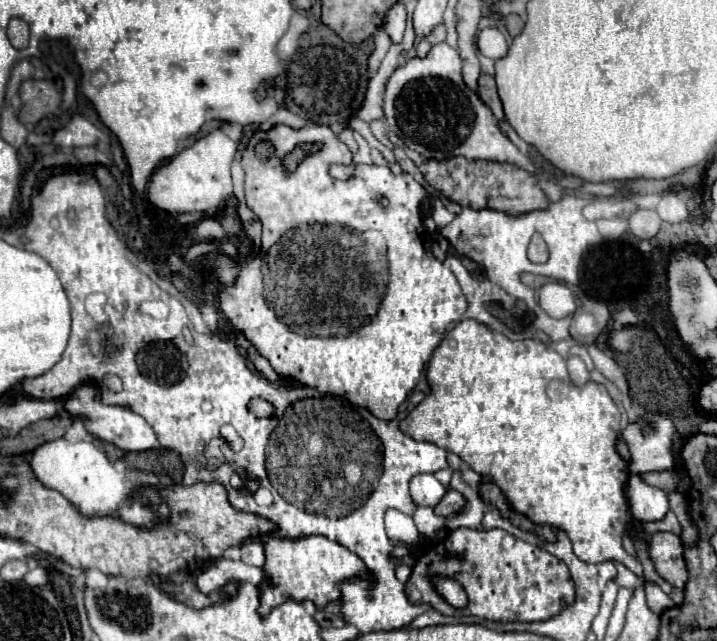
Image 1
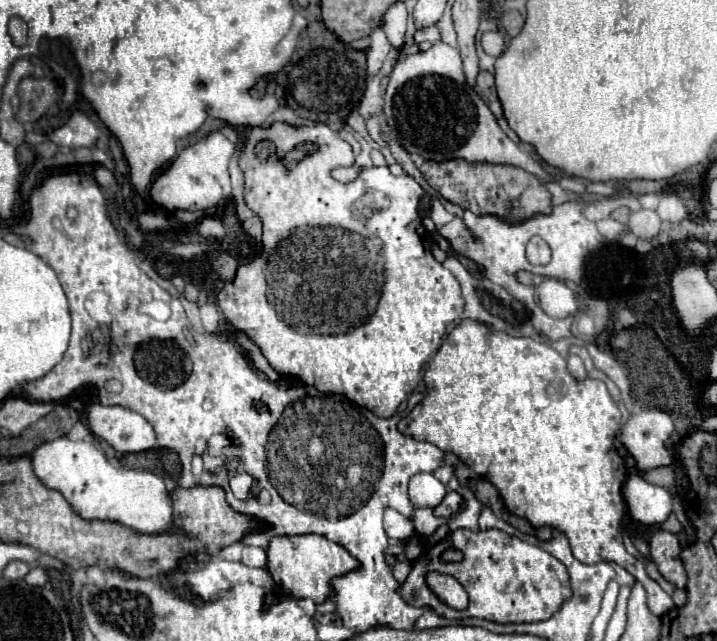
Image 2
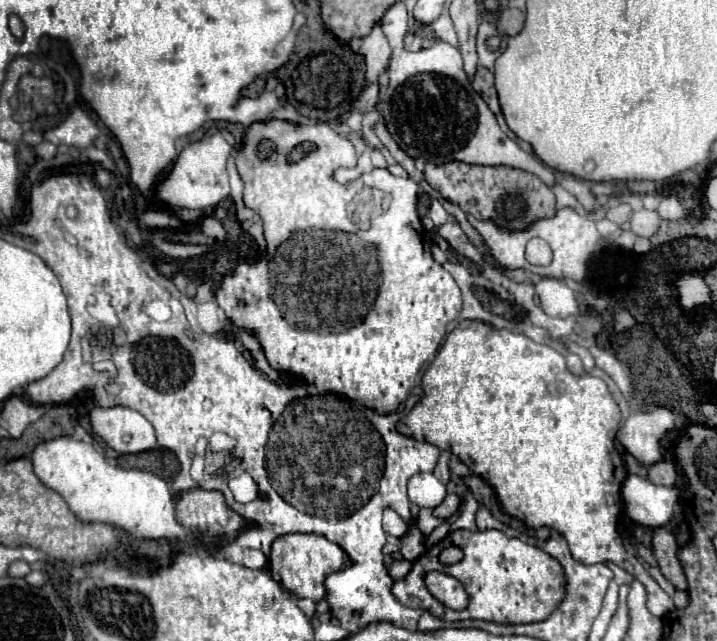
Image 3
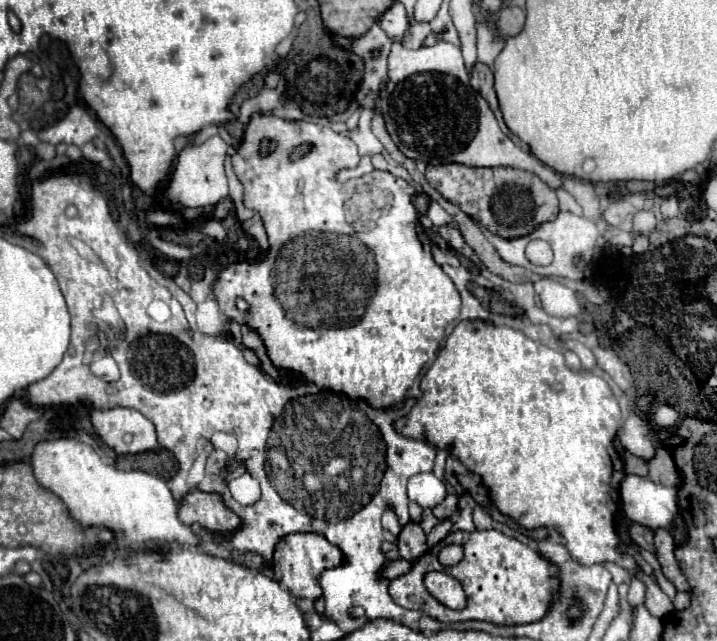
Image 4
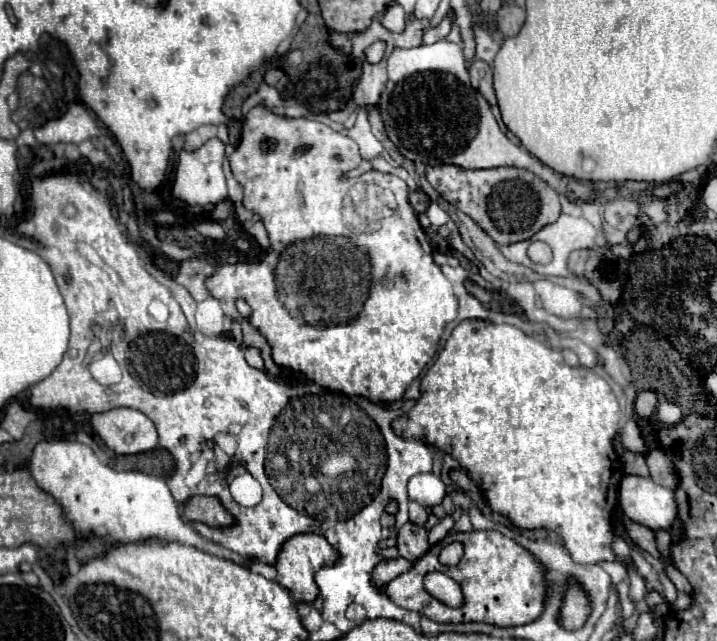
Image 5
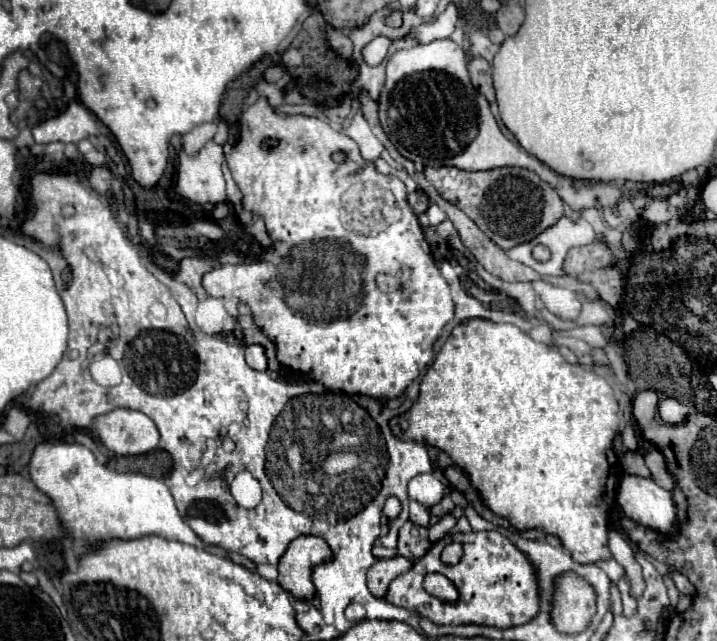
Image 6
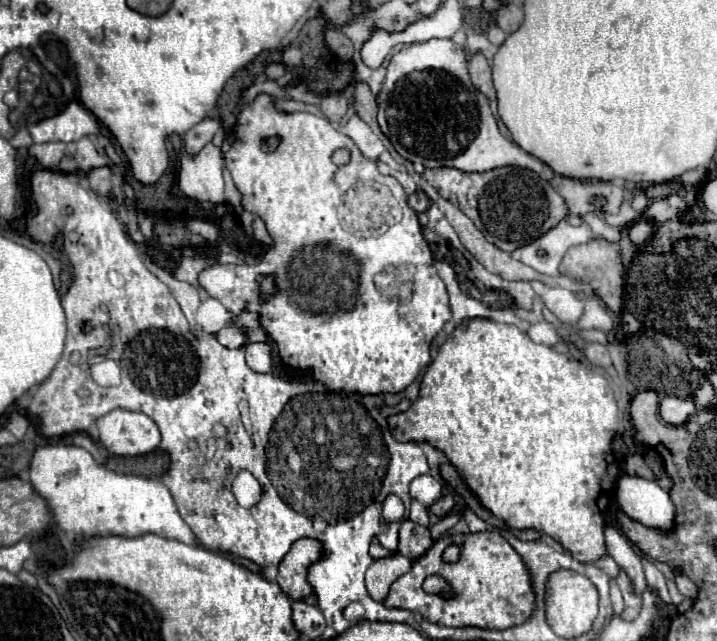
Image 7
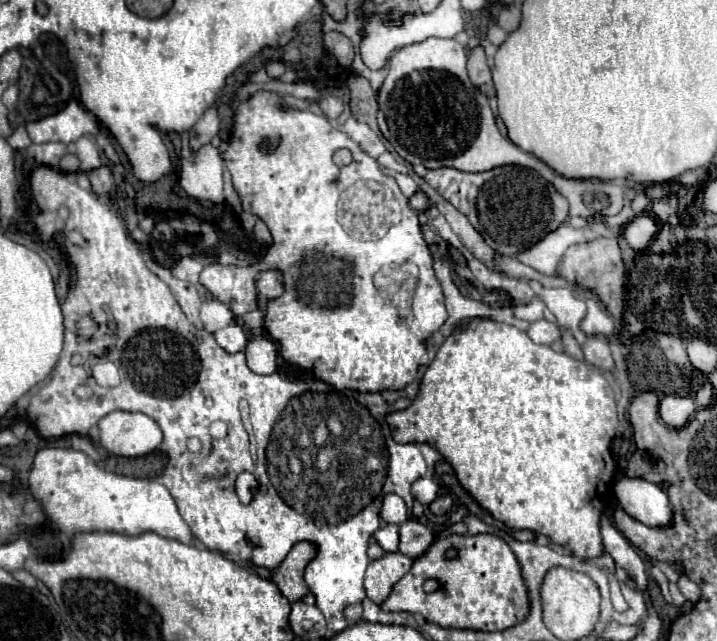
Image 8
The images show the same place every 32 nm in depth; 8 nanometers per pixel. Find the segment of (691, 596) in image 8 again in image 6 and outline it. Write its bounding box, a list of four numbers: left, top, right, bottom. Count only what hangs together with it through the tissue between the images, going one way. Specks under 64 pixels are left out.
[672,572,696,596]

